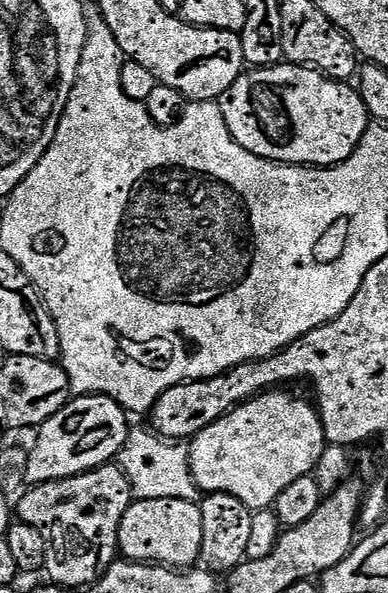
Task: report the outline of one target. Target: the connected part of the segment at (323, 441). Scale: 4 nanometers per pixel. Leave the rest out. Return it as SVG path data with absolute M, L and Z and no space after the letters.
M272 389L245 401L225 413L213 425L201 429L190 440L191 472L197 481L200 492L229 493L242 499L252 512L259 513L262 507L270 508L297 481L297 477L312 474L319 466L324 451L329 444L323 431L323 419L319 416L316 404L310 398L302 399L299 395L290 395L287 389Z

